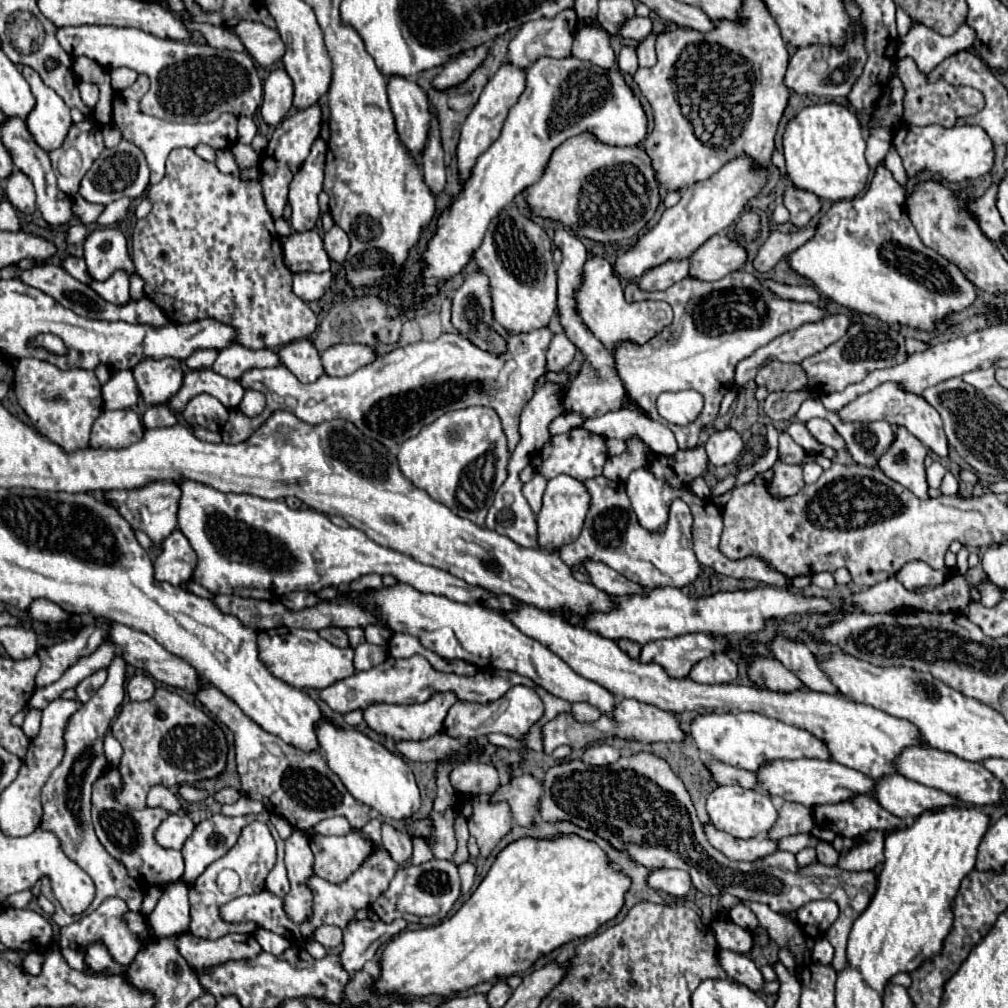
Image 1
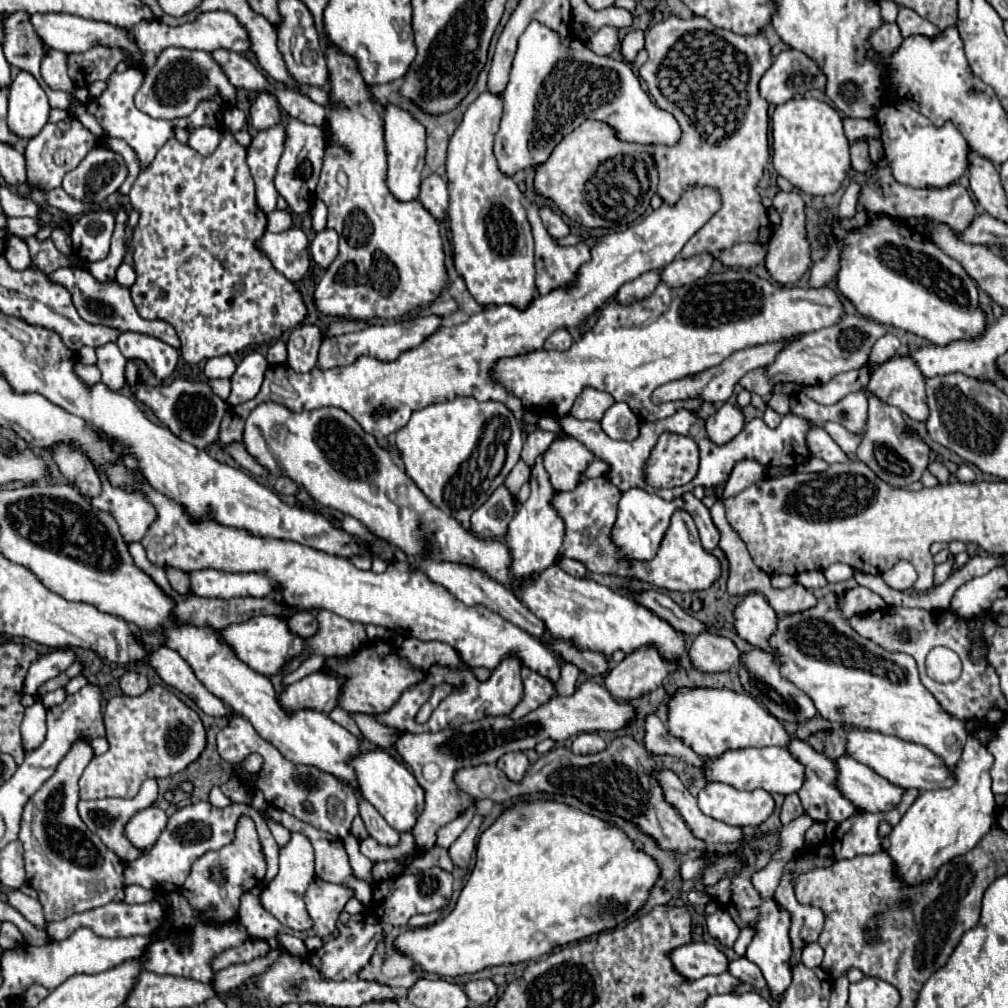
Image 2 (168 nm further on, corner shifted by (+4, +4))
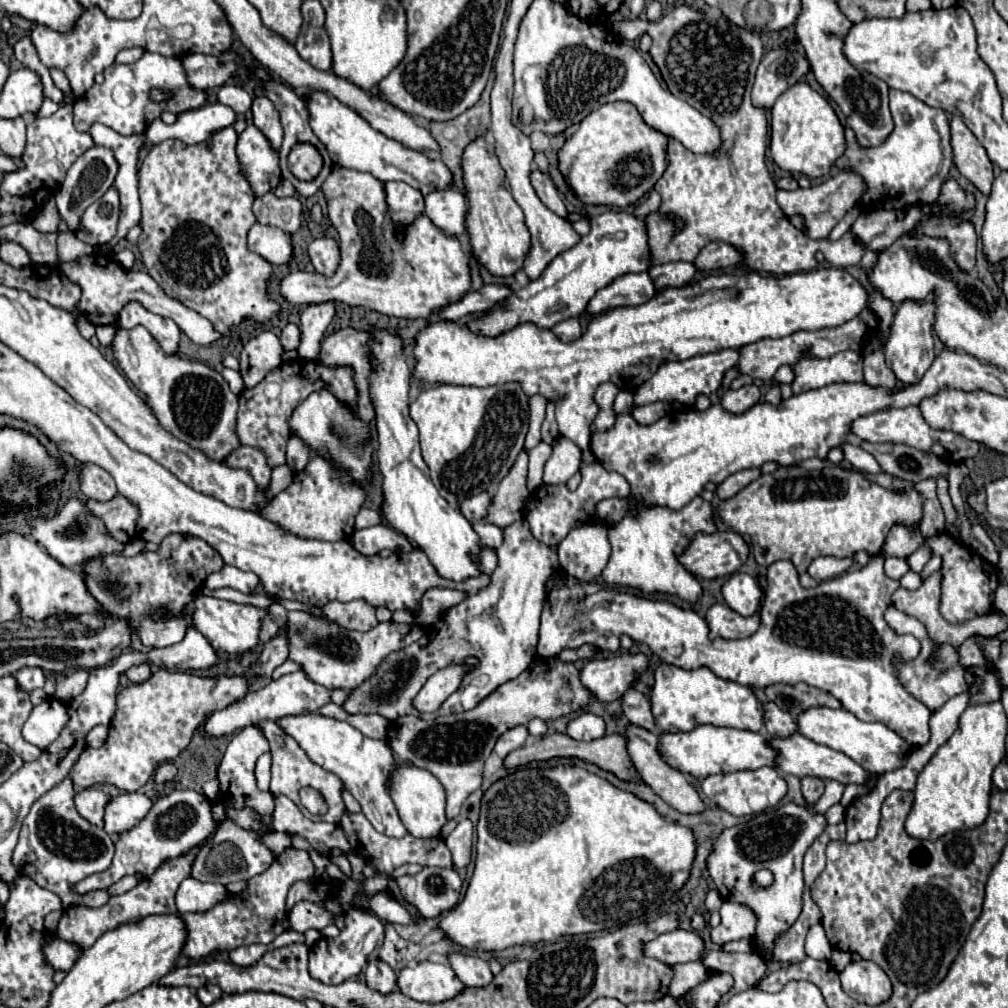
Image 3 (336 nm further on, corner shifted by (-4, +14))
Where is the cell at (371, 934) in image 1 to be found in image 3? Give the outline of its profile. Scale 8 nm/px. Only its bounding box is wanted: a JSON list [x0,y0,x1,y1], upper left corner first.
[310,908,384,984]

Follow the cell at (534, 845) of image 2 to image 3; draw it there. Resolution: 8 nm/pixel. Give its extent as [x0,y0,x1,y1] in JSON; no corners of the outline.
[438,766,696,952]

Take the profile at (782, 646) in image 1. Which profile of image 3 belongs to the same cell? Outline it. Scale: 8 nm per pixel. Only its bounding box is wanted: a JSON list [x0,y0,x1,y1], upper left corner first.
[722,574,764,616]

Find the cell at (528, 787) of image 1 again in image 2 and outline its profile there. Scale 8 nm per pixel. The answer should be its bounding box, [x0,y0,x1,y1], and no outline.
[496,752,528,780]

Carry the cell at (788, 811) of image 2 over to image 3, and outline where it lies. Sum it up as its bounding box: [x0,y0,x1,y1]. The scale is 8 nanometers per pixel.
[802,776,824,806]

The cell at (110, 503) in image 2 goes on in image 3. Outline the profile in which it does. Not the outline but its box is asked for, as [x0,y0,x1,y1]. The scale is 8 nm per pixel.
[88,494,140,542]

